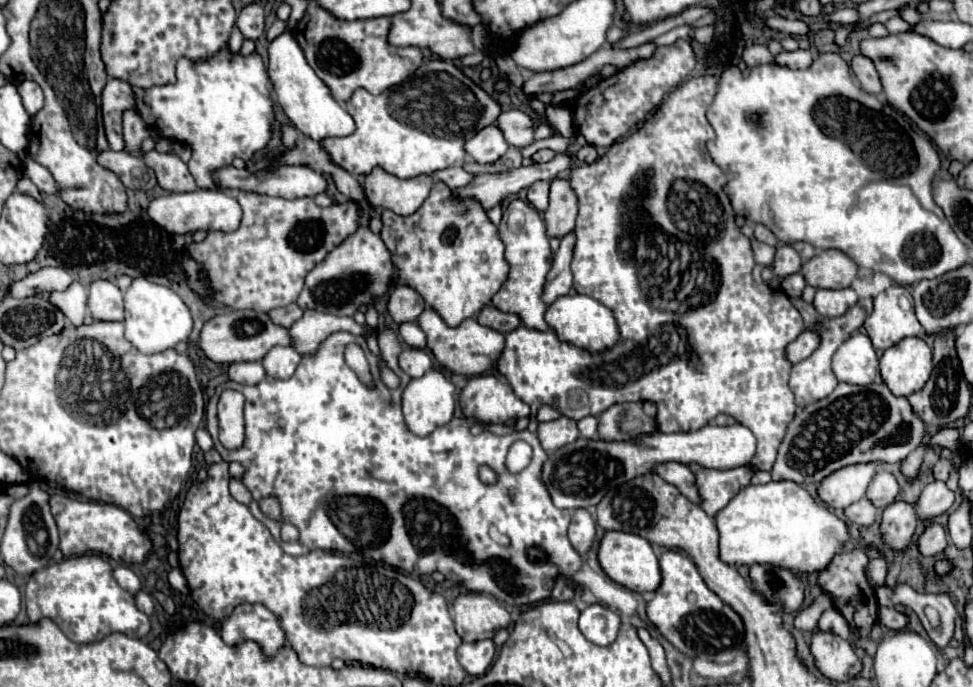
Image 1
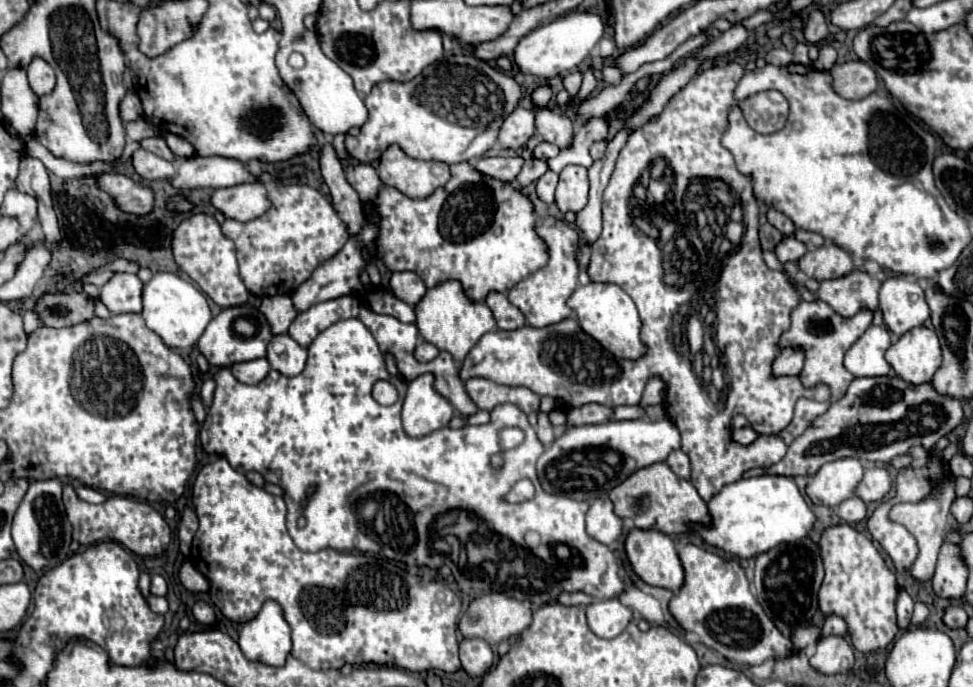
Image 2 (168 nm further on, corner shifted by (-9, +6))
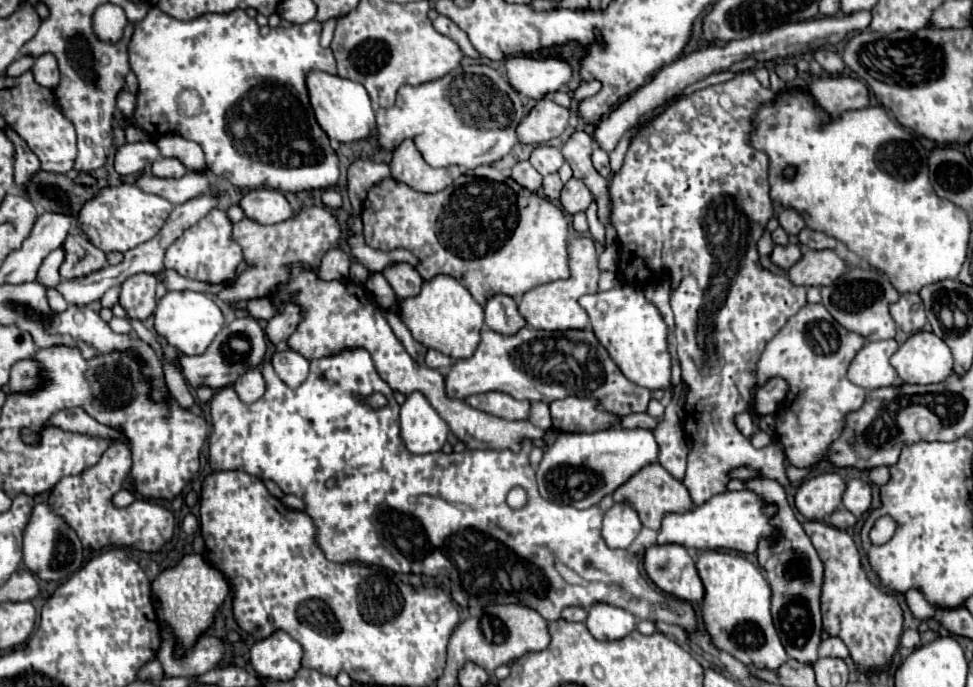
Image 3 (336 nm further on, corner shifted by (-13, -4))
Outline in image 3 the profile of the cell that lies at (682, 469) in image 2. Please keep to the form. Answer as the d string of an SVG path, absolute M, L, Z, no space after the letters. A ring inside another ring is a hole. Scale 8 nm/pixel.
M680 383L674 389L672 401L666 407L664 417L660 423L652 429L656 441L662 445L662 453L658 457L658 463L676 479L684 479L686 471L686 455L690 449L690 441L686 439L682 425L680 425L680 415L682 415L682 405L684 403L684 385Z

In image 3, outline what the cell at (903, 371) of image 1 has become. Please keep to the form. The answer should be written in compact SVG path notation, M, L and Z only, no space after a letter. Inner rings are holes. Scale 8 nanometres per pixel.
M914 333L892 355L892 367L904 383L940 383L952 373L952 353L934 333Z

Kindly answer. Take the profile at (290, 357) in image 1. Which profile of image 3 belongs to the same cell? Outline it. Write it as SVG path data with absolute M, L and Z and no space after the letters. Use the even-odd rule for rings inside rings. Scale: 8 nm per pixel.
M286 349L286 351L276 351L272 355L272 365L276 375L288 385L288 387L298 387L306 381L308 377L308 359L304 359L300 353Z

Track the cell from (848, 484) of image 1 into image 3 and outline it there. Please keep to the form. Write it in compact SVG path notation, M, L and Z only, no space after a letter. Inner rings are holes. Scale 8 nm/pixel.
M828 471L804 479L796 493L796 507L806 519L824 519L842 505L846 479L840 473Z

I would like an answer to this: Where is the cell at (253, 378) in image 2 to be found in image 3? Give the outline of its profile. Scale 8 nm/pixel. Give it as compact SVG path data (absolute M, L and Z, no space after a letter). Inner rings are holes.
M258 367L254 369L248 369L244 375L238 377L238 381L234 383L234 391L238 393L238 397L246 403L254 403L258 401L264 391L266 391L266 381L264 381L264 375Z

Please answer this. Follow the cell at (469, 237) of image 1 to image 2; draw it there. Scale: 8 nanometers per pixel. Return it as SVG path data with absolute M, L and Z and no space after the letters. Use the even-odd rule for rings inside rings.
M468 161L450 165L450 173L450 181L426 199L410 199L396 187L380 187L378 199L374 201L374 213L378 215L378 257L390 271L414 271L426 287L456 279L470 299L480 301L490 291L510 291L518 281L530 277L548 263L548 247L536 233L534 203L528 195L506 181L476 171Z

